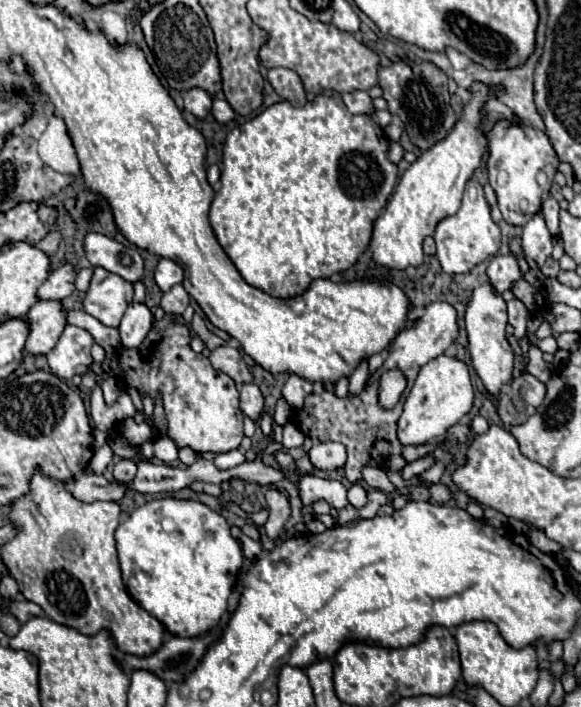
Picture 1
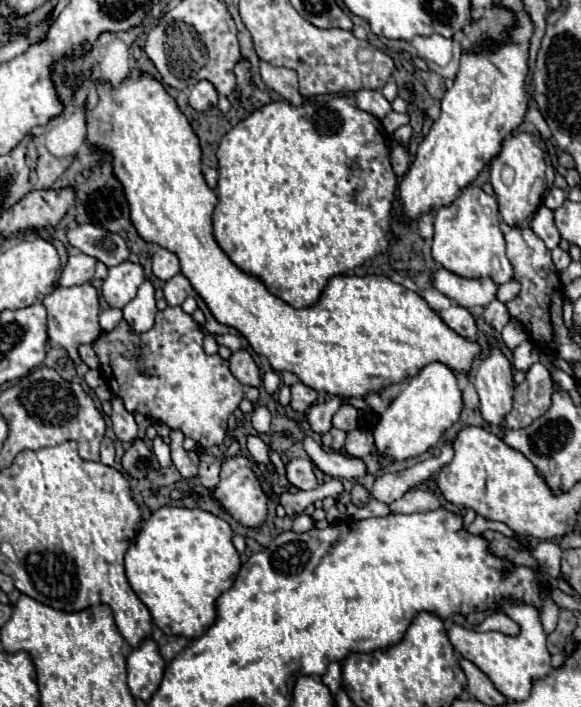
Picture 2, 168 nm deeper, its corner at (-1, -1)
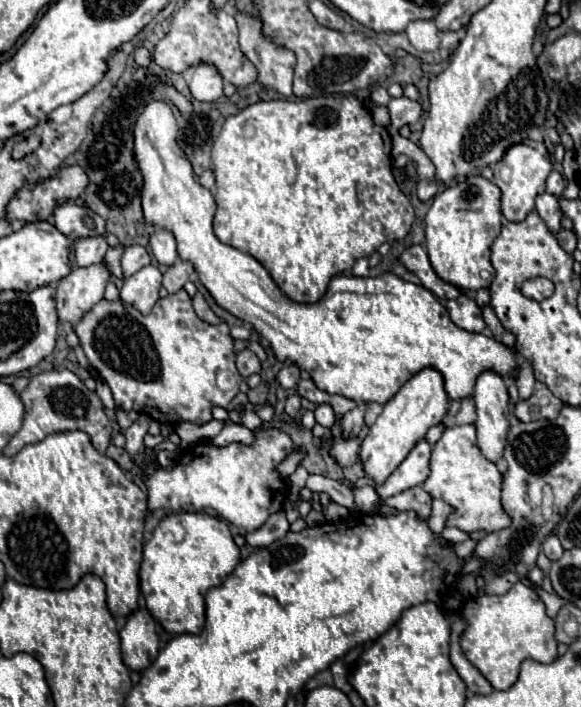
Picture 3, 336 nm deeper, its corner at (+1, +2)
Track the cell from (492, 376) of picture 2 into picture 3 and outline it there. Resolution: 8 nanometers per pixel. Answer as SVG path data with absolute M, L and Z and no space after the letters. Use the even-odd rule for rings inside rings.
M493 370L481 372L473 398L477 404L477 444L485 458L499 462L509 430L509 394L503 378Z

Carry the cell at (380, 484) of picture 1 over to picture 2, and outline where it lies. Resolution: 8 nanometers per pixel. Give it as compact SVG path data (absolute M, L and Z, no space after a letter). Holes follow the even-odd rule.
M305 437L303 439L303 449L305 453L311 457L311 461L325 473L331 477L345 477L345 479L353 479L353 477L363 477L367 473L367 467L363 463L363 459L347 459L341 453L329 453L323 451L321 443L315 441L313 437Z

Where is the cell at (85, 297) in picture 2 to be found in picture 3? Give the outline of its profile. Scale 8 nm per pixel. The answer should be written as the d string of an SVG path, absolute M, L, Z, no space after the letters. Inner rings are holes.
M103 264L89 268L75 268L69 276L55 284L55 310L59 324L77 326L81 318L103 300L103 292L109 280L109 270Z

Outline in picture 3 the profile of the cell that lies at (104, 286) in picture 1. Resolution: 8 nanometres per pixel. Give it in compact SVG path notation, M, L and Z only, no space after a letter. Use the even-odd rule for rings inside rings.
M129 246L123 252L121 258L121 268L123 268L123 278L133 276L135 272L139 272L141 268L151 264L151 256L143 246Z

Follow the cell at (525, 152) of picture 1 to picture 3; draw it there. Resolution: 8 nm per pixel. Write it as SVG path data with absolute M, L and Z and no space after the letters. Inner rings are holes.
M523 140L513 144L503 158L493 166L493 184L501 190L501 212L511 222L521 222L535 208L535 196L545 190L545 180L551 174L551 160L543 144Z

